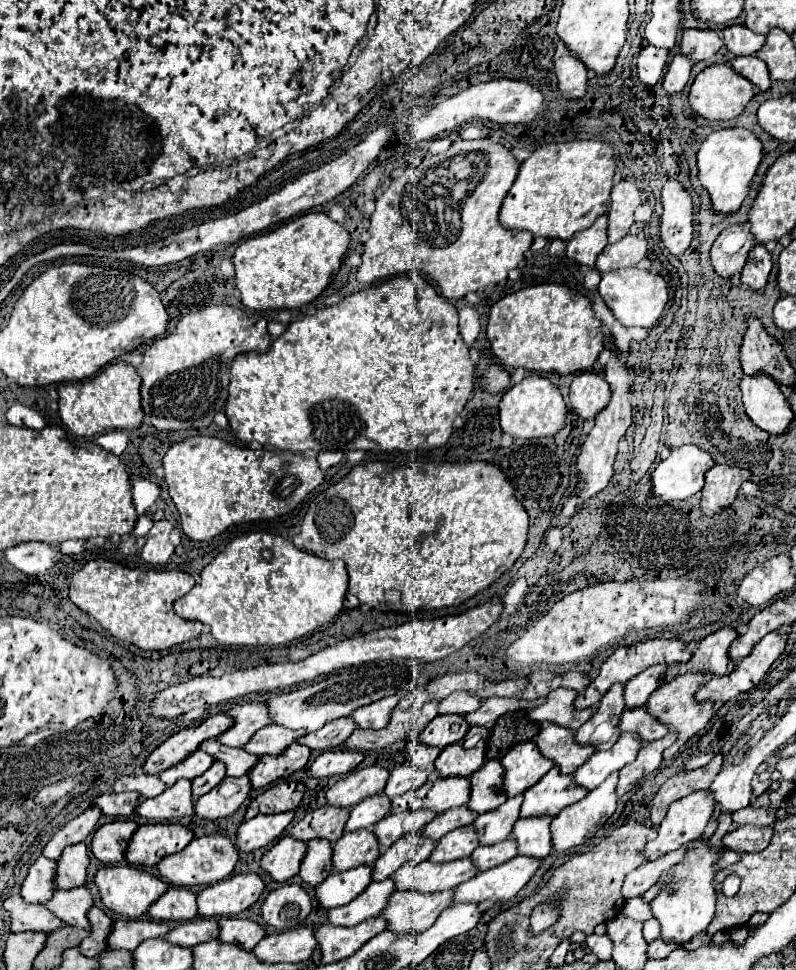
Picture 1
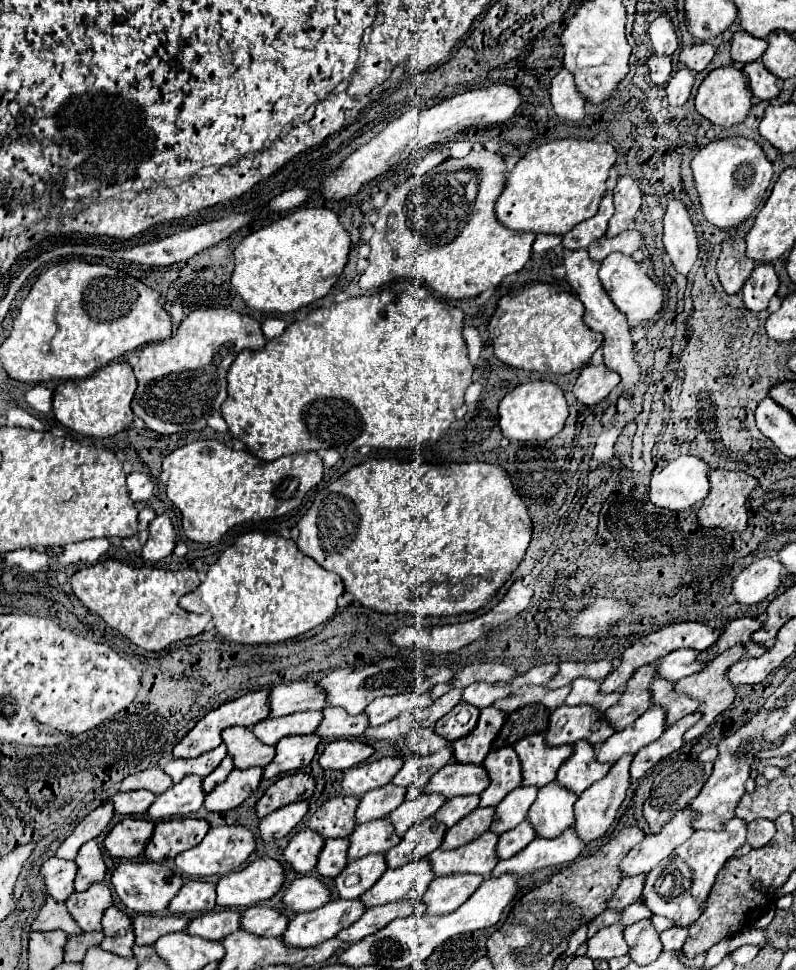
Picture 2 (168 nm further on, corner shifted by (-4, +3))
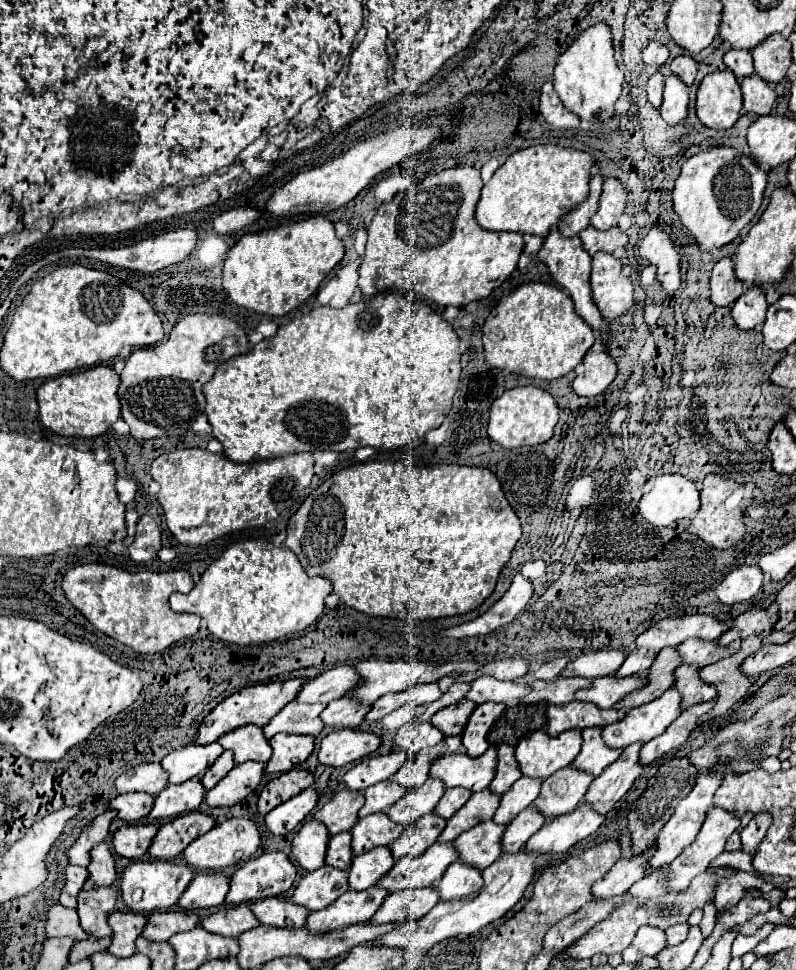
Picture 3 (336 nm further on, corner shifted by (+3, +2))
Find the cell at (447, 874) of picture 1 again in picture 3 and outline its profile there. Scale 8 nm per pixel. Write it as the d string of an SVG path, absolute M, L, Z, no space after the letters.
M494 821L478 823L476 827L464 831L456 841L454 849L458 851L458 861L476 869L490 867L500 855L504 825L496 825Z

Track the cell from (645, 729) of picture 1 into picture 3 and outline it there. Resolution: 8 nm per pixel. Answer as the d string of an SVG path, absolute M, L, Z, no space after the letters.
M680 665L674 671L674 685L672 689L676 689L682 697L680 701L680 709L688 709L696 703L704 703L704 701L712 701L716 697L716 689L712 685L706 685L700 675L698 675L700 667L688 667L688 665Z

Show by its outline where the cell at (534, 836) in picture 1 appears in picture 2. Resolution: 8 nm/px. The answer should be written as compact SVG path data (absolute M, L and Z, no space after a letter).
M551 782L539 788L537 802L529 810L529 822L533 824L537 836L555 838L565 828L575 822L573 806L577 802L577 794L559 782Z

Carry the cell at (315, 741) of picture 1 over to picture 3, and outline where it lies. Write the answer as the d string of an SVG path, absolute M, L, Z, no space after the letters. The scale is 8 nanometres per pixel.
M338 699L326 705L326 709L320 713L320 719L324 725L332 729L356 729L366 715L368 707L360 707L354 699Z

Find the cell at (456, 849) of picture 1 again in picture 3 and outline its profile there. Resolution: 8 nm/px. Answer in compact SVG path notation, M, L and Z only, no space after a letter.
M488 789L486 791L480 791L480 793L474 793L468 799L468 803L460 811L456 811L454 817L448 819L448 823L446 823L444 831L440 833L438 841L440 843L454 841L460 833L472 829L480 821L492 819L498 803L500 803L500 795L492 795Z

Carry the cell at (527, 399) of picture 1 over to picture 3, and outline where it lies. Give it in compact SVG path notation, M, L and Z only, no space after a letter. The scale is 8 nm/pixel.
M516 387L500 395L492 407L490 407L490 421L488 421L488 437L506 447L522 447L522 445L540 445L548 441L554 433L554 427L558 423L558 405L552 399L552 395L538 387Z

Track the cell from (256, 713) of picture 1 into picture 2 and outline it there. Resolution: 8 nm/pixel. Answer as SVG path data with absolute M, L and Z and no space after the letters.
M301 680L289 684L277 684L269 694L271 718L287 716L303 710L323 710L327 700L323 698L323 690L319 690L317 682Z

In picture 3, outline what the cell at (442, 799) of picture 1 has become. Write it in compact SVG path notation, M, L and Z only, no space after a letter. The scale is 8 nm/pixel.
M490 747L480 757L468 757L466 753L454 753L438 759L430 767L430 777L442 779L446 787L464 787L472 793L484 791L494 779L496 771L496 747Z

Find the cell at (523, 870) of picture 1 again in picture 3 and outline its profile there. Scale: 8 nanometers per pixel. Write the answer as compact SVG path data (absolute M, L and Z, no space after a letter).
M580 805L576 811L572 811L572 815L560 815L560 819L546 821L542 829L526 841L522 851L540 855L566 853L572 845L592 835L602 825L602 821L604 817L596 815L592 807Z

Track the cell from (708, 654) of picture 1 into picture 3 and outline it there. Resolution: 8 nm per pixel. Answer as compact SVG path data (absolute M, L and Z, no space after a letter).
M762 609L746 611L734 619L734 625L718 639L718 643L730 645L732 641L750 637L750 635L766 637L772 631L772 623L776 623L776 615L766 615L766 611L762 611Z

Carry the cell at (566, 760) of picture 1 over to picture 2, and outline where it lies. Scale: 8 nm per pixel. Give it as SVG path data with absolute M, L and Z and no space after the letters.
M559 706L551 714L549 730L547 730L547 744L561 746L561 744L575 744L579 740L589 740L595 748L607 740L615 728L605 722L603 712L593 706Z

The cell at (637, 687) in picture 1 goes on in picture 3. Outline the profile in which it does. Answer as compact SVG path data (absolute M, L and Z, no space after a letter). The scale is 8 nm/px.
M688 639L676 647L682 663L700 665L700 667L706 667L724 657L730 657L738 649L740 649L740 641L734 641L728 647L720 647L716 641L700 641L700 639Z

